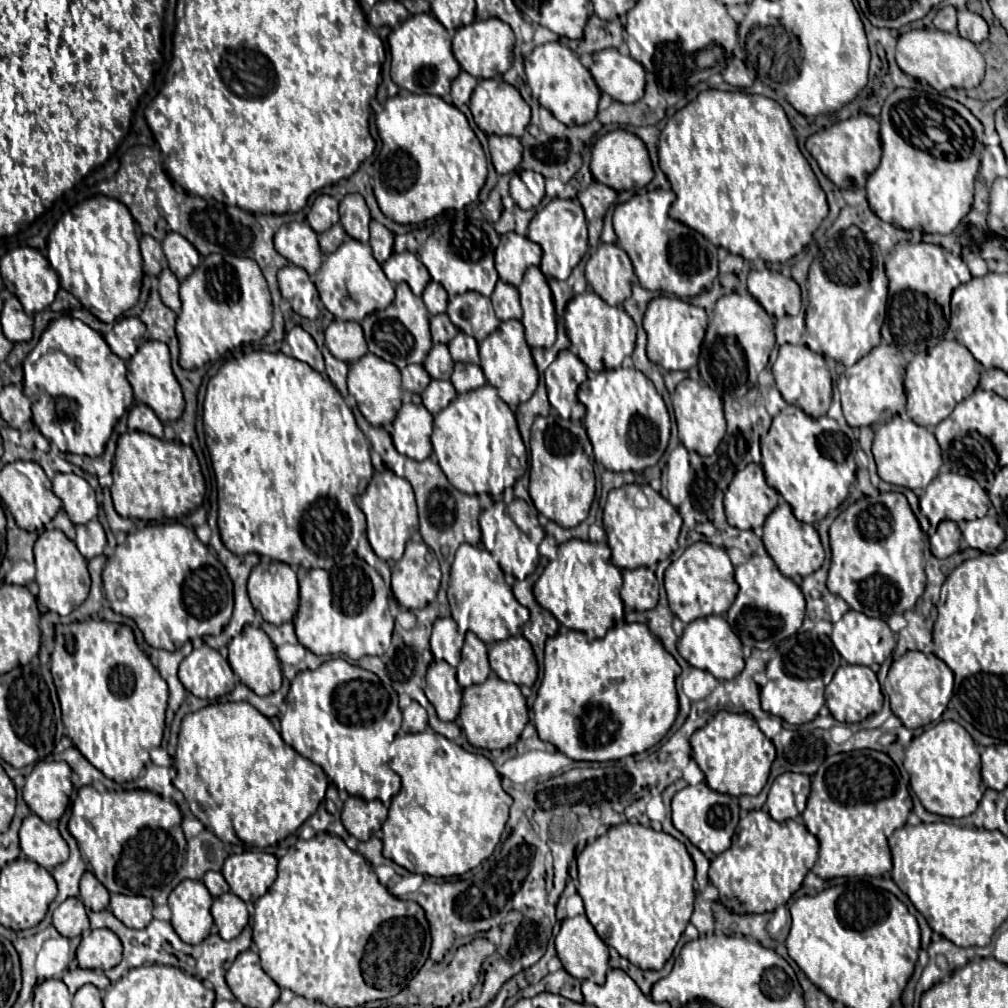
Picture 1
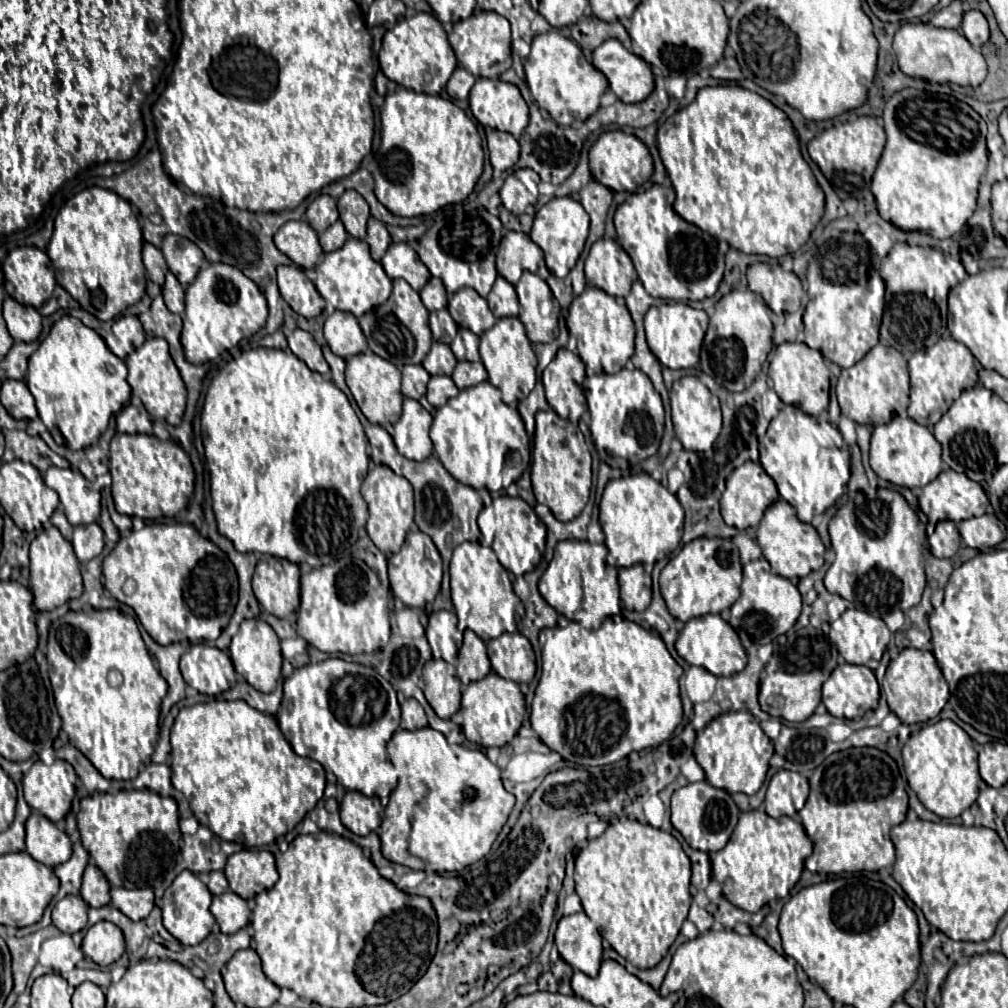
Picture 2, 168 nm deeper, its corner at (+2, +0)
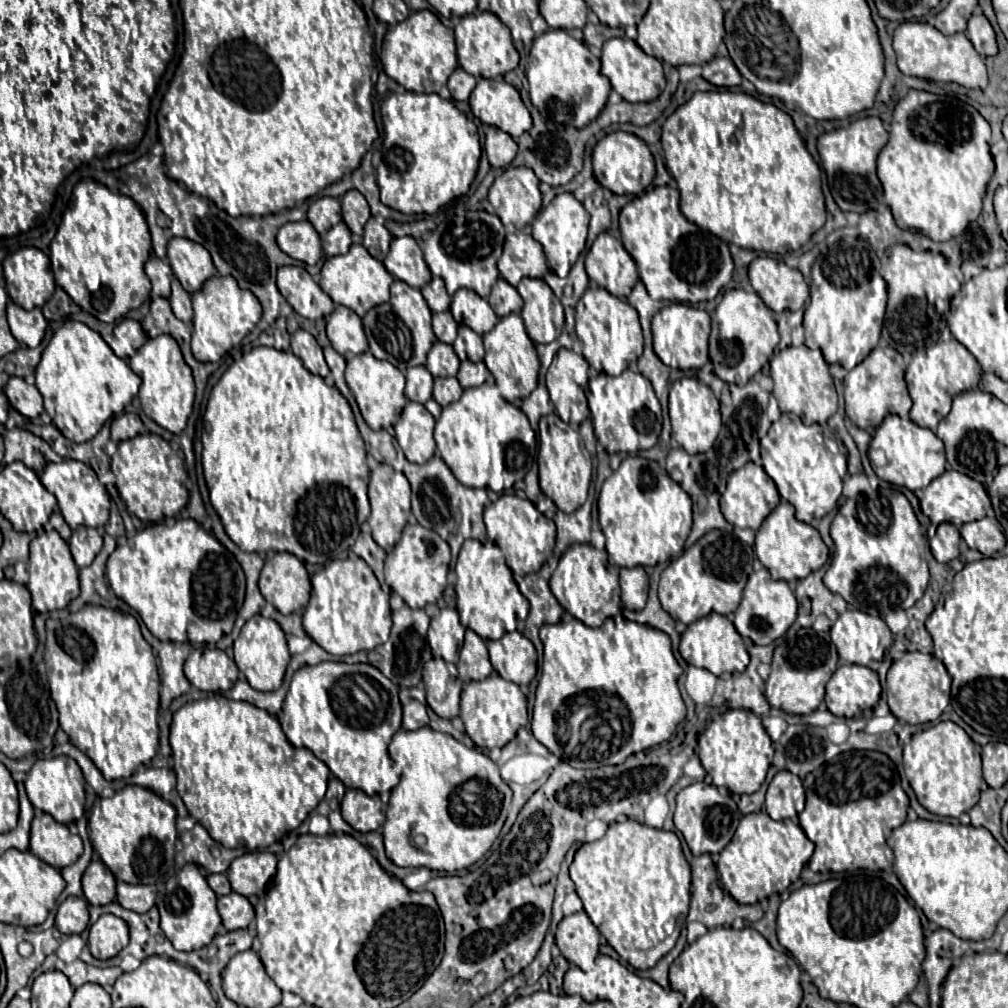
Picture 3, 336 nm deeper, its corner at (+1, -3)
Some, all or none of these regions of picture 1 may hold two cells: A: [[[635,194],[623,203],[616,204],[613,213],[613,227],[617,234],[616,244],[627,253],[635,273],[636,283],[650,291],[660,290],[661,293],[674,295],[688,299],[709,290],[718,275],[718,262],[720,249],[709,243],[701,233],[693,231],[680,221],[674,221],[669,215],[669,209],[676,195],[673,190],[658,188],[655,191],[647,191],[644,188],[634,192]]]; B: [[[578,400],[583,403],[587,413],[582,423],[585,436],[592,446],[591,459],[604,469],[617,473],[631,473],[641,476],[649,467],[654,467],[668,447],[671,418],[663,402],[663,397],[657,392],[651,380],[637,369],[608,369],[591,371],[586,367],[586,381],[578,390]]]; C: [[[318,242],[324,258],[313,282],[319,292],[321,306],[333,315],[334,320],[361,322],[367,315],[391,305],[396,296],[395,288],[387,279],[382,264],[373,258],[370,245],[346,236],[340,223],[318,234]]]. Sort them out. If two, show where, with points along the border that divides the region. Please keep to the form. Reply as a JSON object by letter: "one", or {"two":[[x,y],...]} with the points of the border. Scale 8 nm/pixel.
{"A":"one","B":"one","C":{"two":[[346,236],[334,250],[324,256]]}}

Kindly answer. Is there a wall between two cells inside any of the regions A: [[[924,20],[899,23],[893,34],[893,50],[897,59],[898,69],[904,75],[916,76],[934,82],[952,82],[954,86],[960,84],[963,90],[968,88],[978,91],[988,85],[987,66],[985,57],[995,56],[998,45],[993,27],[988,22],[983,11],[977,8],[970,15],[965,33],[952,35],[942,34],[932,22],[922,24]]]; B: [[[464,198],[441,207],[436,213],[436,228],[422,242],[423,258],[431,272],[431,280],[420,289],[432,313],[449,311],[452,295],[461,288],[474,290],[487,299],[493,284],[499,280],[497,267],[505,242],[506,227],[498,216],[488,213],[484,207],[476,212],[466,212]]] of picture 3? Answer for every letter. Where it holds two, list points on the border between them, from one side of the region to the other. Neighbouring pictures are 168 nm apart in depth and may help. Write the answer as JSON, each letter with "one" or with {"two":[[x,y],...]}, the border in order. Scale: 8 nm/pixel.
{"A":{"two":[[965,33],[973,47],[984,57]]},"B":{"two":[[432,276],[436,275],[441,279],[450,296]]}}

